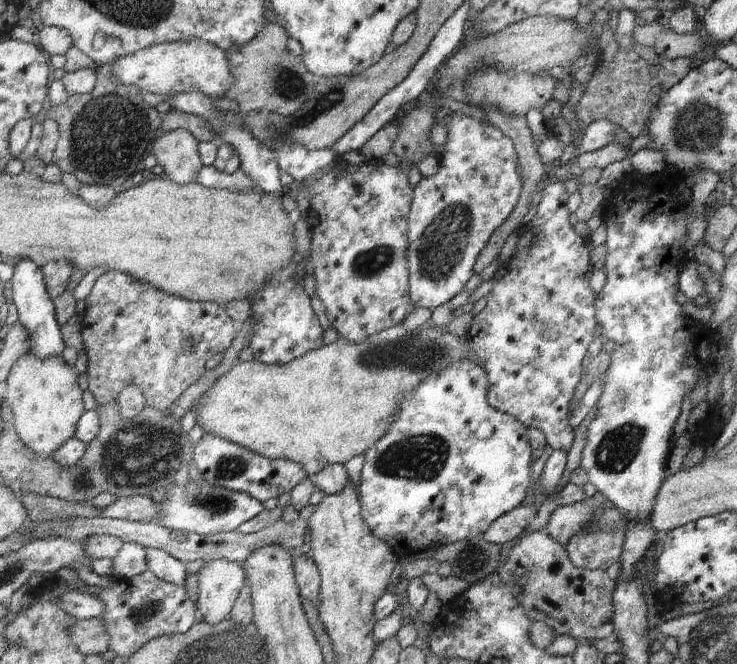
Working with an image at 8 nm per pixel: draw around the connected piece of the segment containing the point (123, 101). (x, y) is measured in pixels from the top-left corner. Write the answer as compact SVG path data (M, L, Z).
M98 73L96 84L94 85L92 93L84 93L84 94L69 94L66 102L61 103L59 105L51 106L49 110L47 110L48 118L52 118L52 120L56 120L59 126L60 137L57 141L56 149L53 152L53 163L60 167L63 173L70 173L74 175L80 182L80 185L106 185L108 187L117 188L116 184L122 184L122 182L126 182L134 172L136 172L136 168L138 168L138 164L136 162L143 161L144 157L147 154L146 149L150 148L151 145L155 142L155 140L162 134L161 128L161 118L162 118L162 108L155 108L150 106L149 103L144 101L142 98L143 92L140 92L138 89L132 88L132 86L128 87L125 84L122 84L120 81L116 82L114 78L112 78L108 73Z

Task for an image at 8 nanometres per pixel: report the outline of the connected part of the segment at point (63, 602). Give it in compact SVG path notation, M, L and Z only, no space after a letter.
M76 590L61 595L59 605L77 620L102 619L105 614L105 604L97 596Z

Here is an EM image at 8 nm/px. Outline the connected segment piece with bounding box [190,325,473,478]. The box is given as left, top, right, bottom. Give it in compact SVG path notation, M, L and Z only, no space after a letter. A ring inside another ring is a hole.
M396 325L389 329L384 329L377 335L372 335L370 338L361 343L351 343L346 339L330 337L329 340L320 348L315 348L310 352L304 353L302 356L291 360L289 363L281 365L269 365L258 361L239 361L222 377L217 379L212 388L208 389L206 394L203 394L193 404L190 410L195 414L196 424L202 426L205 433L219 436L224 440L233 442L234 444L243 446L244 448L253 450L262 456L271 459L286 459L296 462L308 474L310 478L318 474L327 464L346 465L346 462L355 456L362 456L365 452L376 444L384 436L393 420L397 417L397 403L401 395L408 394L413 391L428 375L436 375L439 371L447 369L459 359L468 359L472 357L472 350L469 352L466 346L469 336L454 335L448 331L442 332L438 328L425 328L420 330L419 335L414 336L413 328L406 330L403 325Z

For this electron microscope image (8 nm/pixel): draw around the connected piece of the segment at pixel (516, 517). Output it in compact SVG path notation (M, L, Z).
M534 506L516 507L491 522L491 525L483 532L484 540L500 545L514 540L528 527L535 516Z

